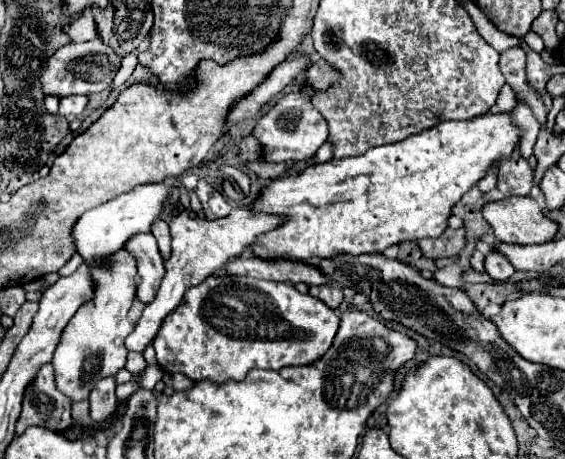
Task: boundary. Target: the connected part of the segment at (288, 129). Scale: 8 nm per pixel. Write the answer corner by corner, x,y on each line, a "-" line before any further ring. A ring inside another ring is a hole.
285,94
277,100
277,104
269,106
267,112
257,120
255,128
251,130
251,136
257,138
261,144
263,158
261,162
299,162
309,160
315,156
317,148
327,140
327,122
323,122
323,116
311,106
311,100
301,94

